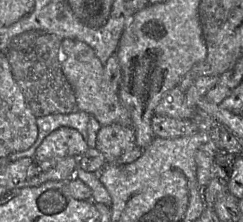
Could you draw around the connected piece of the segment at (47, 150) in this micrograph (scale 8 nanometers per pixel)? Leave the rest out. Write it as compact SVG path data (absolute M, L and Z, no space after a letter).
M61 127L44 138L33 157L37 159L80 158L88 149L80 132L73 128Z

